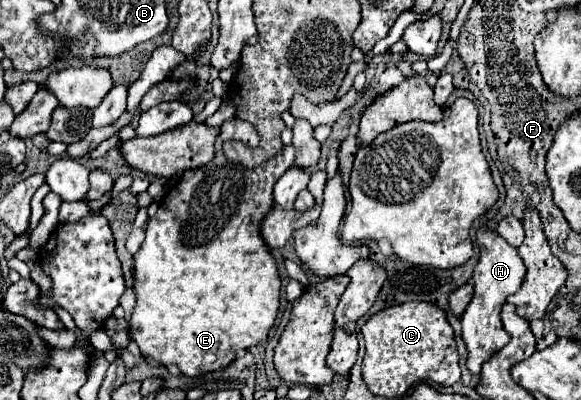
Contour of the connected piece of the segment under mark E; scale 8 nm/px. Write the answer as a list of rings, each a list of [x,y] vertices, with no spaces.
[[[231,118],[227,122],[223,122],[221,126],[221,134],[217,138],[217,154],[215,158],[207,164],[207,172],[205,166],[201,166],[201,170],[187,170],[183,172],[179,184],[159,202],[159,210],[153,218],[149,218],[147,222],[147,236],[141,244],[141,250],[133,256],[135,258],[135,294],[137,294],[137,304],[135,304],[135,312],[131,316],[131,340],[137,342],[139,350],[143,356],[149,356],[153,360],[159,360],[163,366],[167,364],[175,364],[183,374],[187,376],[199,376],[201,372],[215,372],[221,370],[225,366],[229,366],[231,360],[235,360],[235,356],[241,350],[247,350],[251,346],[257,346],[259,342],[263,342],[277,318],[277,310],[279,310],[279,294],[281,294],[281,276],[279,276],[279,268],[277,262],[269,250],[269,246],[263,242],[261,236],[261,222],[265,218],[265,214],[269,214],[269,210],[273,208],[273,186],[275,182],[281,178],[281,174],[285,174],[291,164],[295,164],[295,148],[293,146],[283,146],[283,150],[279,154],[275,154],[273,158],[267,160],[267,164],[257,166],[257,168],[245,168],[241,164],[233,164],[223,156],[223,142],[225,140],[241,140],[245,144],[257,144],[257,130],[253,128],[251,122],[239,120],[239,118]]]

